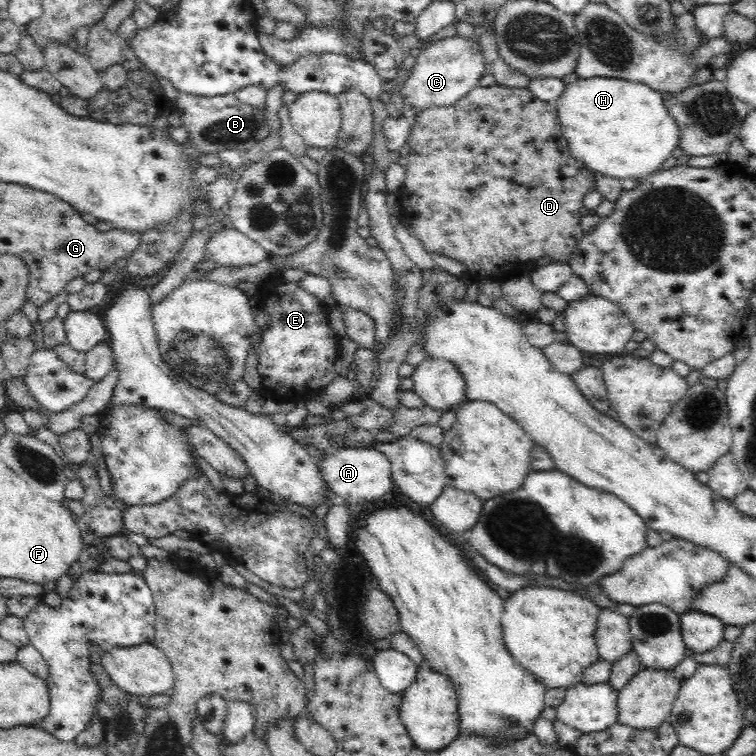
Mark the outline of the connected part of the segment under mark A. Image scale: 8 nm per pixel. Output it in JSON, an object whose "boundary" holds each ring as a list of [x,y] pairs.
{"boundary":[[[350,447],[331,450],[327,452],[320,472],[332,492],[336,496],[344,498],[347,505],[371,504],[395,489],[391,474],[391,463],[382,452],[376,449]]]}

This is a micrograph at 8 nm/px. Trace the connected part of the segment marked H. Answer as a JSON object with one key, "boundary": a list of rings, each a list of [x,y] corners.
{"boundary":[[[602,77],[576,79],[564,86],[564,92],[556,100],[556,110],[562,136],[567,140],[572,156],[584,162],[594,173],[610,178],[640,178],[656,172],[680,142],[680,129],[664,108],[660,91],[631,80]]]}

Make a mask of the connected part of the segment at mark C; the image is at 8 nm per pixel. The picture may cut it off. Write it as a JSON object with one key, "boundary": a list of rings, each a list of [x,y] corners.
{"boundary":[[[459,35],[428,44],[414,65],[400,86],[400,95],[404,106],[418,110],[453,105],[478,85],[478,79],[486,73],[480,45],[473,39],[464,39]]]}

